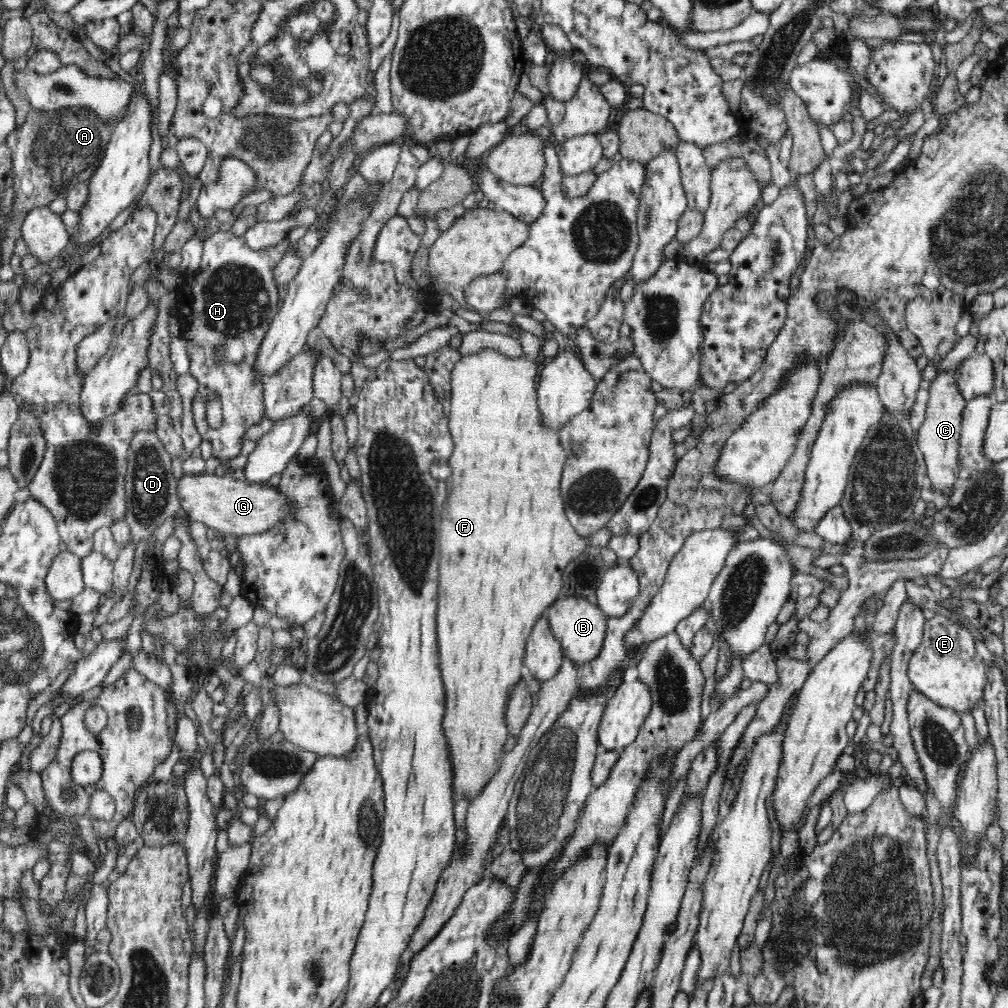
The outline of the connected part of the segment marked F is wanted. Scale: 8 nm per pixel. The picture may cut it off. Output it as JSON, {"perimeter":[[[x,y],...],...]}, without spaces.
{"perimeter":[[[486,347],[475,353],[462,355],[454,365],[451,372],[452,393],[450,415],[447,418],[449,433],[451,434],[454,448],[449,456],[451,475],[445,480],[448,496],[441,516],[439,526],[439,588],[437,603],[437,642],[440,662],[440,672],[444,683],[446,706],[443,719],[443,728],[448,741],[450,761],[452,761],[452,794],[458,798],[467,796],[473,801],[479,792],[482,792],[485,783],[498,770],[501,756],[504,754],[502,747],[509,735],[506,729],[506,703],[509,690],[513,684],[525,675],[524,658],[526,656],[526,642],[532,633],[536,622],[543,616],[544,610],[554,604],[558,595],[564,591],[563,581],[566,568],[574,559],[588,548],[586,537],[580,536],[565,515],[563,498],[561,495],[561,478],[568,451],[560,443],[560,435],[556,429],[548,428],[542,423],[542,413],[538,409],[537,389],[535,388],[536,376],[539,375],[538,365],[535,361],[521,357],[508,357],[498,351]]]}

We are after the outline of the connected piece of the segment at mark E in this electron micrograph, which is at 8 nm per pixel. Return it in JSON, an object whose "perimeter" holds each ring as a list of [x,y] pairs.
{"perimeter":[[[946,616],[926,620],[923,640],[910,658],[907,675],[913,688],[942,708],[951,708],[962,715],[983,700],[988,668],[976,652],[975,639],[969,630],[953,624]]]}

